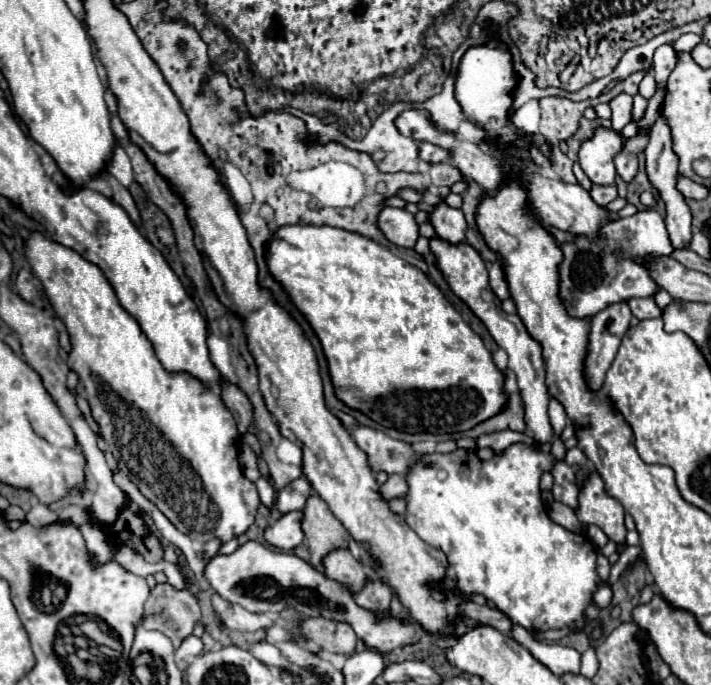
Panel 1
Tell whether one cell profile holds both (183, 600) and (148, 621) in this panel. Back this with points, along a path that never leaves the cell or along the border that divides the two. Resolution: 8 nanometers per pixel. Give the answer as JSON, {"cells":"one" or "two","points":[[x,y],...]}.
{"cells":"one","points":[[166,612]]}

